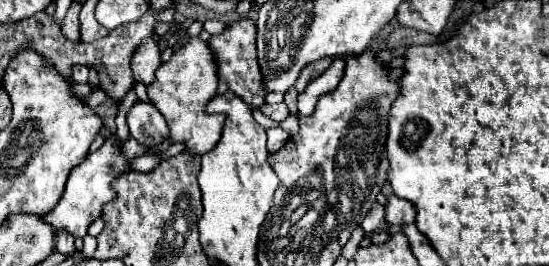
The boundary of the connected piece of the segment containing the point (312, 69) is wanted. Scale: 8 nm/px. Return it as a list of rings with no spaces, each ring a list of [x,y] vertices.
[[[326,58],[326,60],[320,60],[318,64],[308,64],[308,66],[300,72],[300,76],[298,76],[298,80],[296,80],[294,88],[296,88],[298,92],[302,92],[310,80],[314,80],[316,76],[320,76],[320,74],[330,66],[330,62],[332,62],[332,60],[330,60],[330,58]]]

